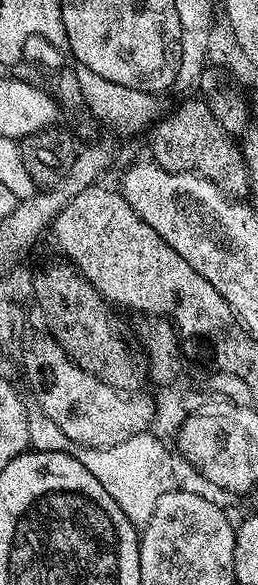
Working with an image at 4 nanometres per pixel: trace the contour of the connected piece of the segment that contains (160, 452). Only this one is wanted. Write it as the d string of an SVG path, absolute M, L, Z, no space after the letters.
M44 416L30 418L30 446L36 450L47 450L48 452L64 452L72 454L100 484L104 484L104 492L120 504L120 512L128 516L128 520L135 528L145 528L152 520L156 512L156 500L164 496L169 490L175 489L174 482L174 462L170 459L170 454L166 451L166 446L154 435L154 432L137 434L132 436L132 440L124 440L124 444L109 446L103 450L97 450L91 446L77 446L52 420Z

